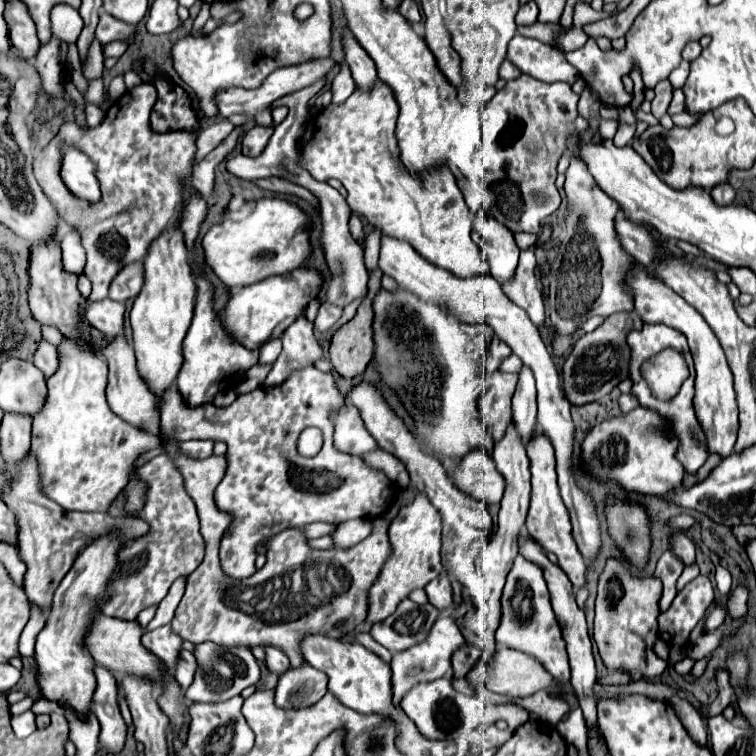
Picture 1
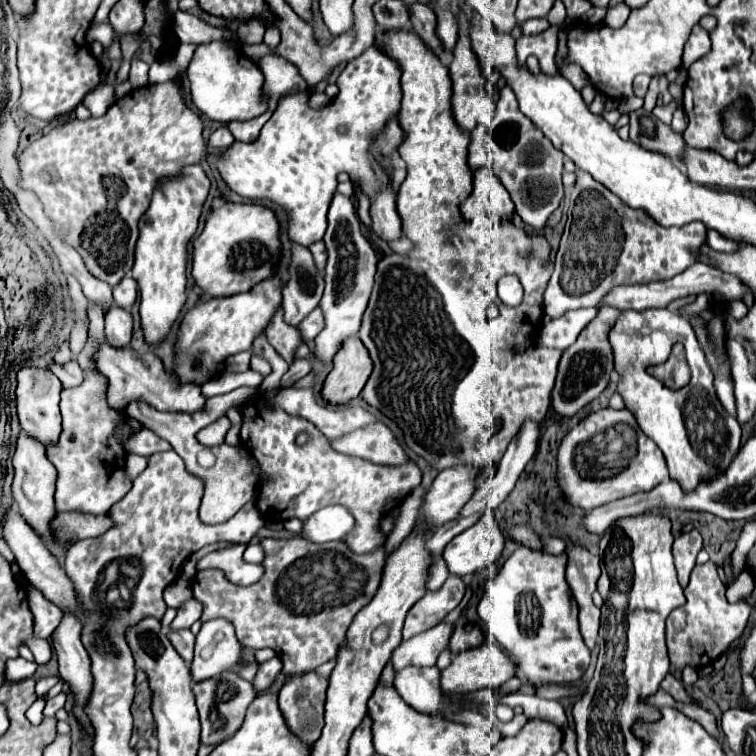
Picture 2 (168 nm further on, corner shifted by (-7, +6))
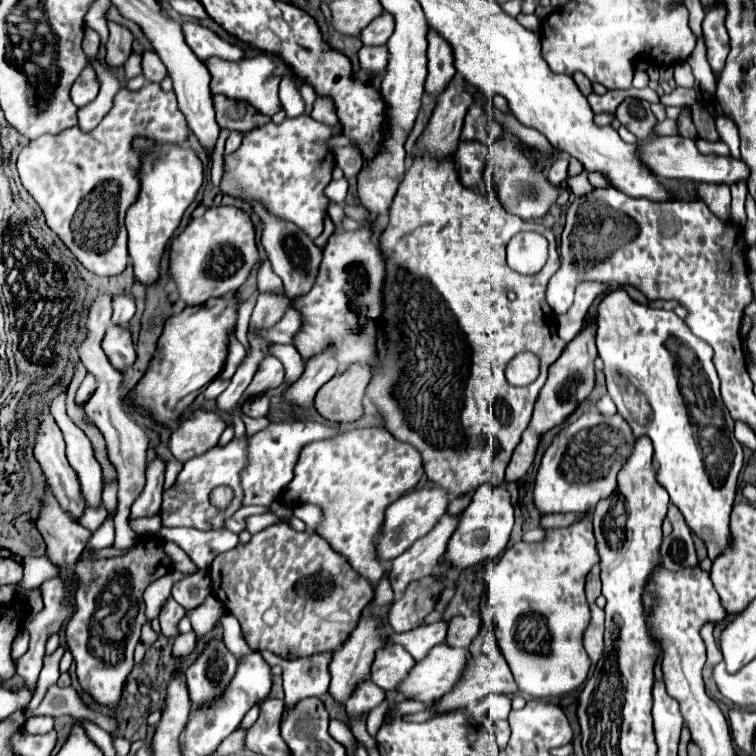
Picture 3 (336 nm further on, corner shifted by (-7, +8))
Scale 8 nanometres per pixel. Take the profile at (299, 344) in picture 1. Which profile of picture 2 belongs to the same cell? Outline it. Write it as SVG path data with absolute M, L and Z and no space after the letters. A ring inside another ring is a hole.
M292 244L292 262L288 272L290 278L282 292L282 308L286 324L298 328L302 318L318 306L324 290L324 278L318 274L310 250L300 244Z

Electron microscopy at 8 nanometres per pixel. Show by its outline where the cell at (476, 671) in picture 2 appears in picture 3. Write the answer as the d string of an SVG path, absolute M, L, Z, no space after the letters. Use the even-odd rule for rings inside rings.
M448 644L434 646L426 658L418 660L406 680L396 688L404 698L430 702L444 696L462 676L466 652Z

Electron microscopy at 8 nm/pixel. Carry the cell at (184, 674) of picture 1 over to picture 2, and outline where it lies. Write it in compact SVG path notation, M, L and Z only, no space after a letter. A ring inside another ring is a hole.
M180 630L180 632L168 634L168 638L176 648L176 652L184 658L184 662L190 664L194 658L194 634L190 630Z

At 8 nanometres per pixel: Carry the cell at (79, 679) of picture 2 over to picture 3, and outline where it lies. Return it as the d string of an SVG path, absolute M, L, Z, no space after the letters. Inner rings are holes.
M50 488L44 496L44 508L40 512L40 518L36 520L38 530L44 536L44 542L48 546L48 558L62 568L60 576L72 576L74 564L78 556L82 554L86 540L90 538L90 532L82 528L60 508L60 504L54 500L54 494Z

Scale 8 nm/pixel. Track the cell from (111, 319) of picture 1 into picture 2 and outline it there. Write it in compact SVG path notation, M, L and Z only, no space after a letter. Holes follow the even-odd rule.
M110 306L106 312L106 340L116 346L128 346L132 338L132 316L128 310L122 310L118 306Z

